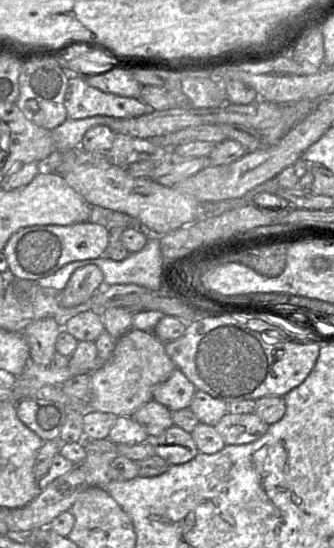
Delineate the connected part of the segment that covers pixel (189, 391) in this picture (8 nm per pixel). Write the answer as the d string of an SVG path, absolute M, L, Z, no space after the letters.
M176 368L167 379L154 387L152 399L173 412L189 408L196 390L194 384Z

